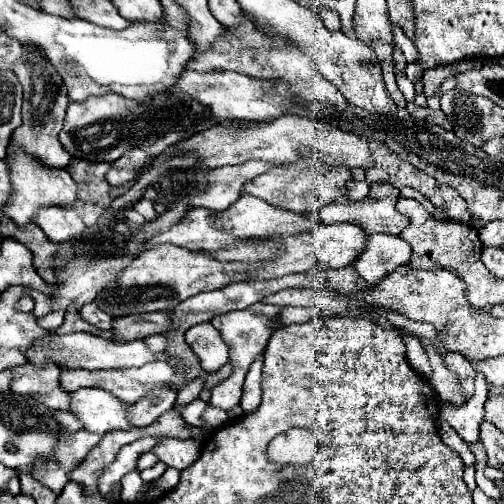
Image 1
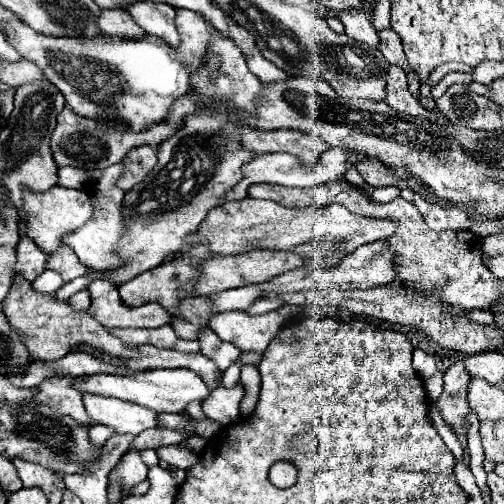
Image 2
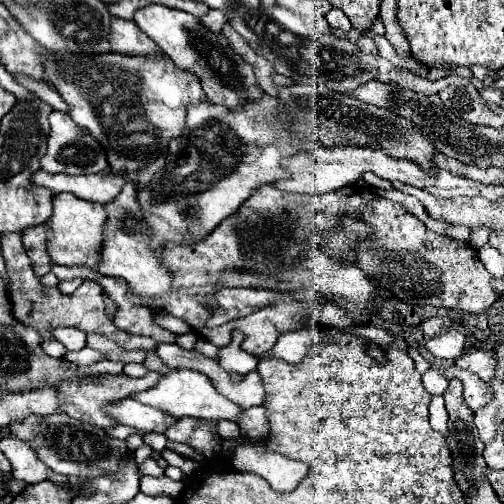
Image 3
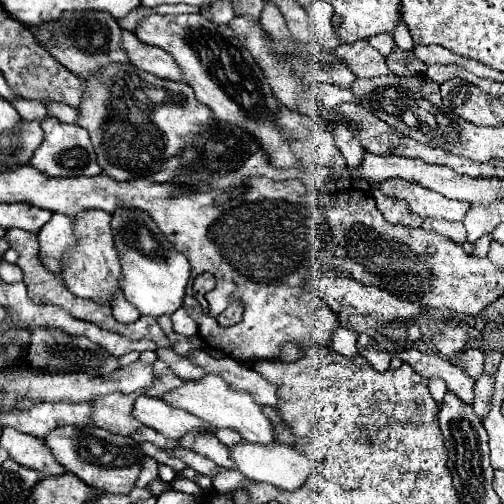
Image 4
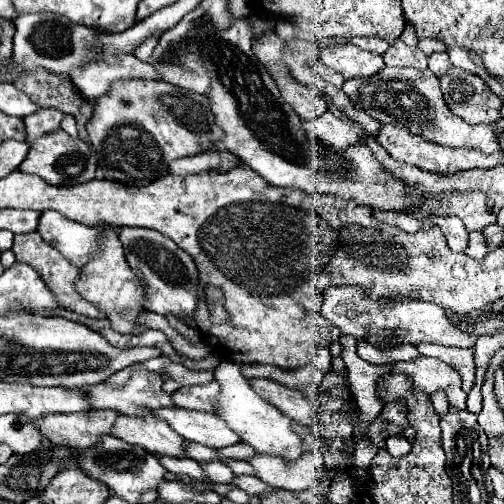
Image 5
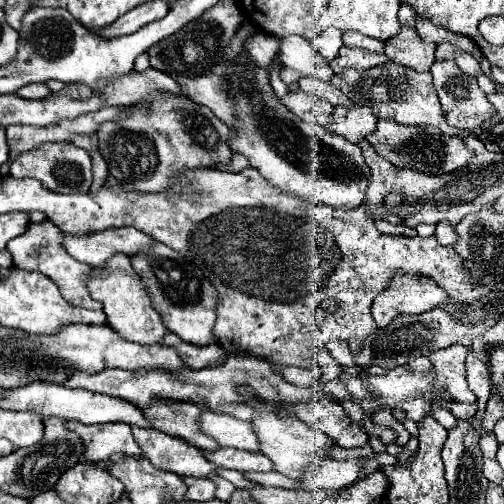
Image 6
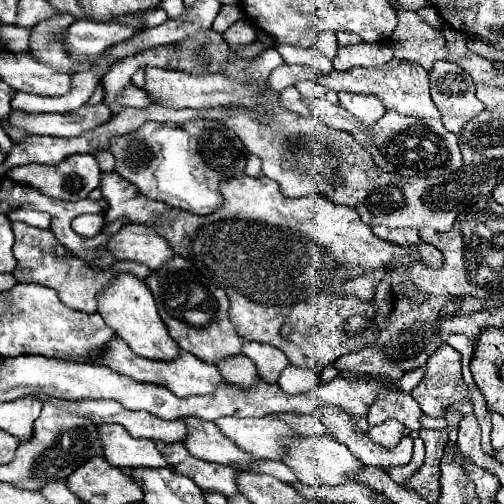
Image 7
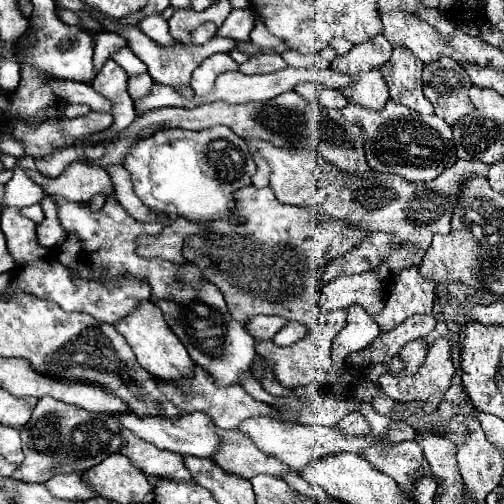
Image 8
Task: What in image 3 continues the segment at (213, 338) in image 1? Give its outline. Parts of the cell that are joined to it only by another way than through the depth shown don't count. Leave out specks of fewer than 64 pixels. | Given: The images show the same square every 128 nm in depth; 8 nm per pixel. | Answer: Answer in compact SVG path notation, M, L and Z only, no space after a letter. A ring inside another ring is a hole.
M233 331L232 341L226 348L220 350L218 362L224 370L228 372L236 372L236 374L246 374L246 372L254 372L258 358L240 350L241 343L244 340L244 335L240 331Z

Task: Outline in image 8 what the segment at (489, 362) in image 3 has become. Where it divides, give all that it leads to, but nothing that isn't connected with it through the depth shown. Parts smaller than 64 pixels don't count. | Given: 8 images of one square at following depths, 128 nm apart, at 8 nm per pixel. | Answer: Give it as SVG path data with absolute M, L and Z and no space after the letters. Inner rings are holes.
M438 338L434 344L428 346L428 354L424 364L418 368L418 372L414 376L392 376L392 374L384 374L380 376L378 384L382 386L382 390L398 400L398 402L424 402L428 406L438 406L440 400L444 398L446 390L450 388L450 380L454 376L454 366L450 360L450 344L446 338Z

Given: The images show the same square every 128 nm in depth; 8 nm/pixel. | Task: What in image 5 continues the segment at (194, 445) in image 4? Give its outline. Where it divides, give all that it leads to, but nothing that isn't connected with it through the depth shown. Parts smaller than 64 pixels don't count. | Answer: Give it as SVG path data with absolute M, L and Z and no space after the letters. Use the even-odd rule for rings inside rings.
M226 460L226 464L228 464L228 468L236 474L236 476L242 476L242 474L246 474L246 476L256 476L254 472L252 472L252 468L250 468L250 464L248 462L236 462L236 460Z

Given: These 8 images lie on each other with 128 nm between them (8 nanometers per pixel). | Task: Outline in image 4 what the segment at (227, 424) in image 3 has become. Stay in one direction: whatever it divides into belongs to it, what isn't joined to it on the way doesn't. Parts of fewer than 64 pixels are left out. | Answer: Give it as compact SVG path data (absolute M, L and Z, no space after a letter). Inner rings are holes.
M230 428L218 429L216 436L223 444L228 446L228 448L232 448L232 446L236 446L236 444L242 442L242 436L236 434L236 432Z

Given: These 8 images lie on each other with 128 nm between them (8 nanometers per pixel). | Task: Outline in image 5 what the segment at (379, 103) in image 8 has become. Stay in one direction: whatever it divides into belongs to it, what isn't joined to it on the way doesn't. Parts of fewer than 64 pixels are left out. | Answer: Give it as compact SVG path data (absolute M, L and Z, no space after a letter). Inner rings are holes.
M330 110L324 112L318 120L306 122L304 126L308 130L308 136L320 138L324 144L334 146L338 150L346 150L350 144L356 144L362 138L366 138L366 132L358 122L342 120L334 116Z

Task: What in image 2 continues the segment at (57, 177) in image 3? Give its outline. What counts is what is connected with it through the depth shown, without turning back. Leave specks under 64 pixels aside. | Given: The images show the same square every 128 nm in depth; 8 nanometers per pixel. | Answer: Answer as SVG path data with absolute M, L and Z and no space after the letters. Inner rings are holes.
M64 166L58 170L58 186L74 188L74 190L86 190L88 180L90 180L90 174L86 170L80 170L80 168Z

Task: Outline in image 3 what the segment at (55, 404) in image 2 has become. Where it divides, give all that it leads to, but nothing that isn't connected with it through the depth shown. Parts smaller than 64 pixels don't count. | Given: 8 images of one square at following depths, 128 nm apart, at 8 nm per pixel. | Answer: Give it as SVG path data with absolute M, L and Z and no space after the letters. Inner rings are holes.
M148 372L144 378L130 378L130 376L124 376L124 374L112 374L112 376L104 376L102 380L96 378L96 380L84 380L84 382L66 382L58 388L62 400L66 402L64 406L64 412L80 422L86 422L86 424L92 424L92 426L100 426L100 428L110 428L110 426L116 426L116 422L112 420L112 416L104 416L104 408L106 404L112 404L116 400L124 400L136 392L142 392L142 390L148 390L152 386L156 386L156 382L162 378L160 372Z

